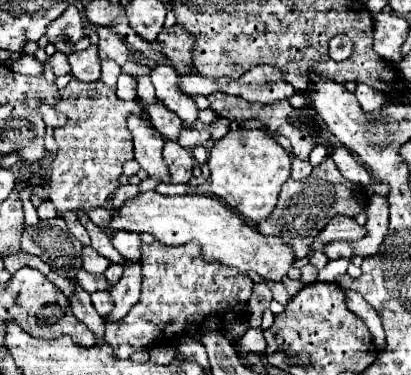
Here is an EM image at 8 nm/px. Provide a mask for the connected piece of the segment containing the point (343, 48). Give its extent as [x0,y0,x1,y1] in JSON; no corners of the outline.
[329,35,353,61]

